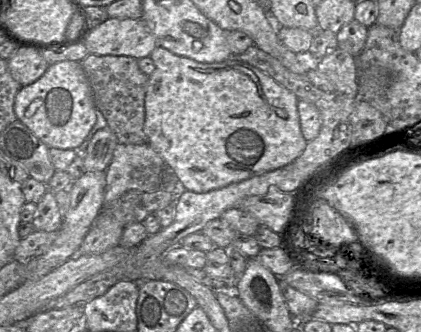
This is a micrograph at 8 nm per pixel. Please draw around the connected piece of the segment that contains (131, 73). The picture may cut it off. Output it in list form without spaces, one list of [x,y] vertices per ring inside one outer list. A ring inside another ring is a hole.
[[[89,54],[81,62],[81,66],[91,87],[95,107],[103,114],[107,127],[116,135],[118,143],[132,145],[146,143],[145,94],[149,76],[140,70],[138,59]]]

